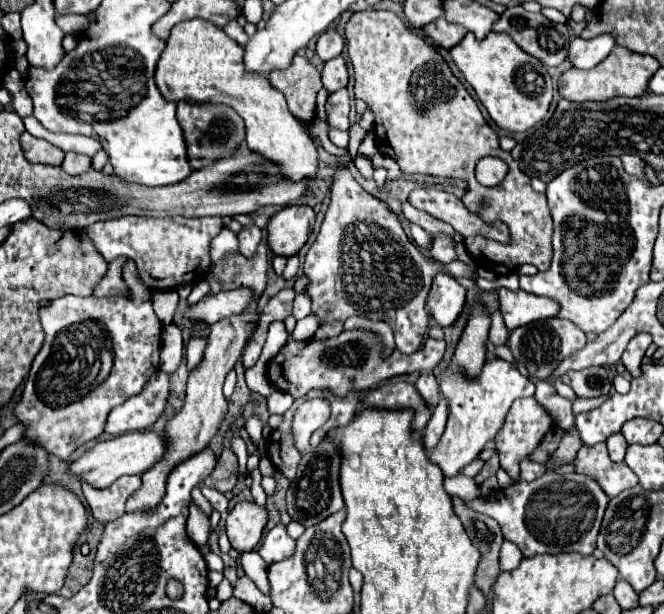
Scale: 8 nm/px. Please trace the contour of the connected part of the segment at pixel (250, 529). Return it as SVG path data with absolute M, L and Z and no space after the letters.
M249 500L237 502L225 522L225 530L227 530L231 546L237 552L253 550L261 540L265 524L267 524L267 508L265 506L259 506Z

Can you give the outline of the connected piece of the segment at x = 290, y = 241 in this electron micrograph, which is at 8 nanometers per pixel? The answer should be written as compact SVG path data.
M305 204L287 206L277 212L267 226L269 248L277 256L295 256L307 242L315 224L313 208Z

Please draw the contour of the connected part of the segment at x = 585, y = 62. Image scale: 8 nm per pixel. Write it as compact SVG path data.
M601 34L593 40L575 38L569 46L569 60L575 68L589 70L589 68L595 68L603 58L607 58L613 46L615 46L615 40L609 34Z

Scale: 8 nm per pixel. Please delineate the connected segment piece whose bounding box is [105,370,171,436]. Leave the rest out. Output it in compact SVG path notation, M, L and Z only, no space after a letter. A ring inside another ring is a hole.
M157 370L137 396L131 396L125 404L113 408L107 416L105 432L119 436L125 432L151 428L163 414L169 392L169 374Z

